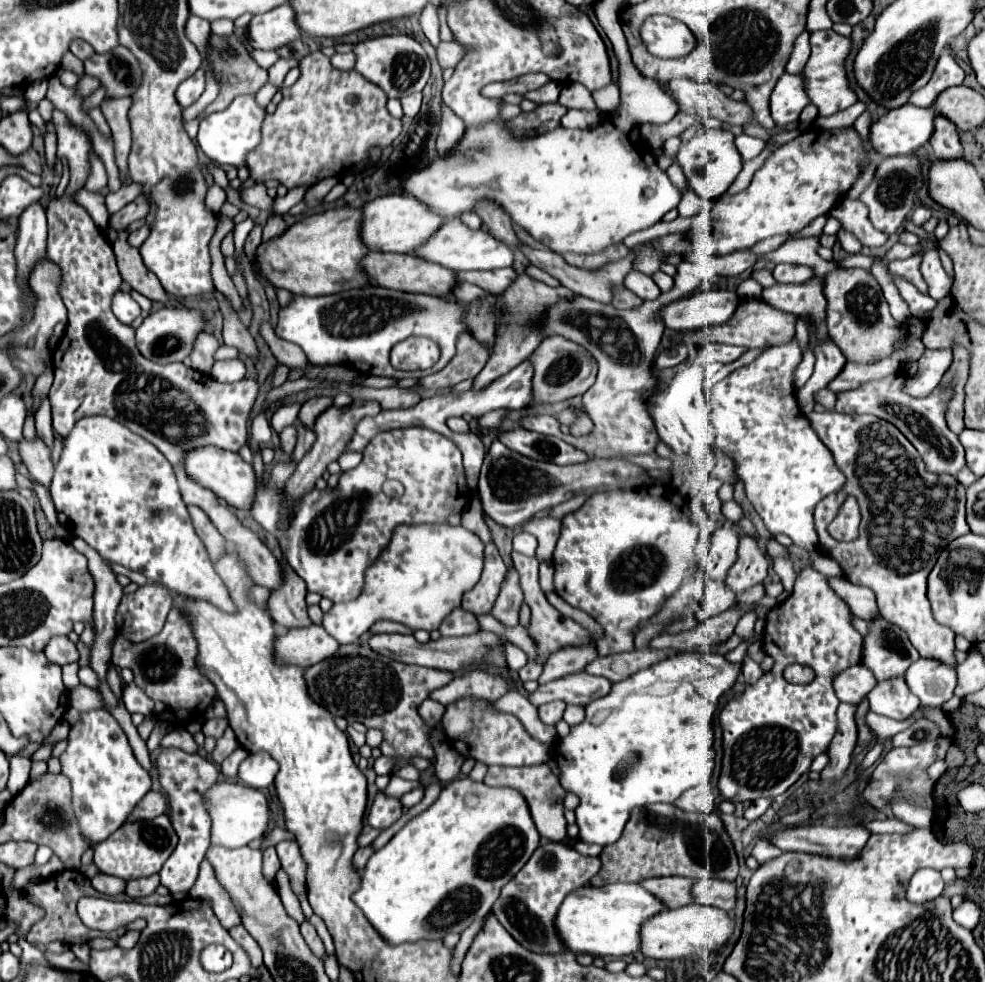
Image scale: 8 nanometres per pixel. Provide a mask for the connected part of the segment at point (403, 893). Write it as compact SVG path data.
M469 776L467 778L457 778L453 782L449 782L443 792L439 794L439 798L419 816L411 818L381 850L377 850L363 874L361 874L361 888L353 894L353 902L361 908L361 912L365 914L365 918L375 926L375 930L389 942L389 944L403 944L403 942L417 942L417 940L437 940L437 938L445 938L449 932L463 932L475 918L483 918L491 912L493 902L499 898L501 888L523 868L523 864L531 858L531 854L535 852L535 848L539 846L539 832L535 830L535 822L527 810L527 800L523 798L523 794L519 794L519 790L511 790L511 788L491 788L485 782L473 782Z

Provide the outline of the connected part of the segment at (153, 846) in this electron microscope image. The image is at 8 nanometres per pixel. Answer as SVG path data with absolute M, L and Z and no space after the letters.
M163 814L149 822L133 822L127 826L123 824L107 840L95 844L95 864L101 872L123 878L123 880L143 878L143 876L157 874L163 862L173 854L175 846L177 846L177 834L169 818Z

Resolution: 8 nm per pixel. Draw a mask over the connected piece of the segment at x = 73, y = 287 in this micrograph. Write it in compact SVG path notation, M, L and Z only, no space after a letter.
M59 110L53 112L53 124L57 128L57 156L67 158L69 162L69 186L63 196L51 198L47 206L47 224L49 224L49 242L47 242L47 258L55 262L61 270L61 284L59 294L63 298L63 304L69 312L69 324L55 348L55 382L49 392L51 410L53 410L53 430L61 434L63 438L71 432L77 420L83 416L109 416L121 424L125 424L131 432L143 436L147 442L151 442L171 464L179 464L185 456L185 452L197 448L197 446L219 446L231 452L237 452L245 440L247 440L247 422L251 408L257 398L257 380L245 378L235 384L221 384L215 382L215 378L197 372L193 368L187 368L185 364L155 364L143 354L139 354L135 346L135 330L127 324L121 324L115 314L111 312L111 298L115 292L121 290L121 272L117 268L117 260L111 248L111 242L107 240L105 232L99 230L89 216L89 212L75 202L75 192L83 188L87 176L89 176L89 142L87 134L79 132L71 126L67 116Z

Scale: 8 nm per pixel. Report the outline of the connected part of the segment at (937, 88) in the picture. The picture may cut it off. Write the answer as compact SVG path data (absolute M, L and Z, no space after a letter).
M943 54L943 56L939 58L937 66L935 66L935 72L933 72L931 80L929 80L923 88L919 88L919 90L913 92L909 102L915 104L915 106L931 108L931 104L935 102L935 98L937 98L943 90L947 90L947 88L951 88L951 86L963 84L963 78L965 78L965 72L963 72L961 66L953 60L953 56Z

